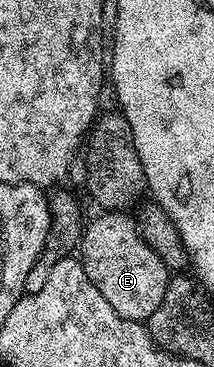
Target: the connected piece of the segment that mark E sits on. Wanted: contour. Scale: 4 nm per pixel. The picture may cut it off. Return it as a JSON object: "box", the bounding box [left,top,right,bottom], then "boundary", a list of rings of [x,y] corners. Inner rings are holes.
{"box":[78,210,170,322],"boundary":[[[104,210],[87,221],[84,237],[80,240],[78,259],[83,264],[90,282],[102,290],[102,298],[114,306],[122,318],[147,322],[150,314],[158,310],[162,294],[170,279],[167,266],[146,246],[136,228],[135,219],[124,210]]]}

